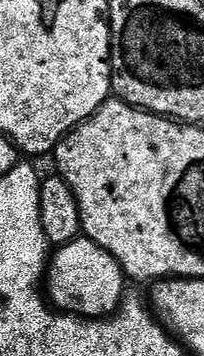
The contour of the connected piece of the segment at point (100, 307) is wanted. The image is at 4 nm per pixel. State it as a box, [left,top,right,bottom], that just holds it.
[47,238,127,318]

